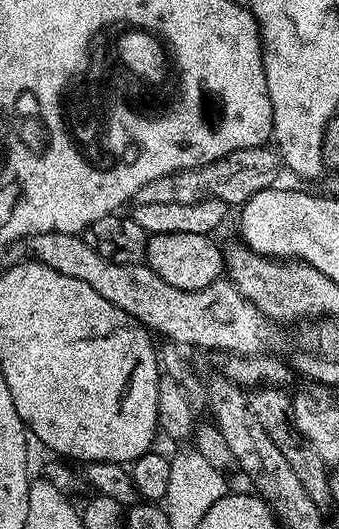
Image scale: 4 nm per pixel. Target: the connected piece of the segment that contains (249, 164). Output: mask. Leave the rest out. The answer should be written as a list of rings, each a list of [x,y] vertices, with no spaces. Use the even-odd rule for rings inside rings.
[[[273,147],[245,148],[236,150],[227,156],[221,156],[216,162],[199,168],[189,168],[183,172],[172,172],[140,186],[134,196],[134,204],[199,204],[205,200],[223,200],[228,206],[245,204],[252,194],[265,188],[275,187],[280,169],[277,151]]]

